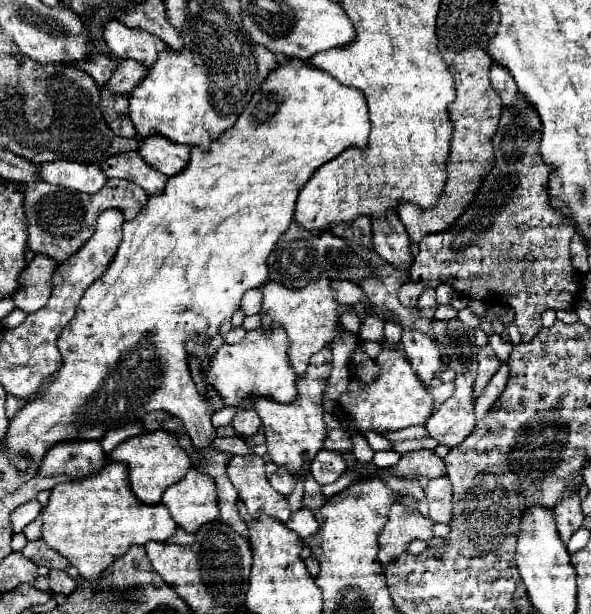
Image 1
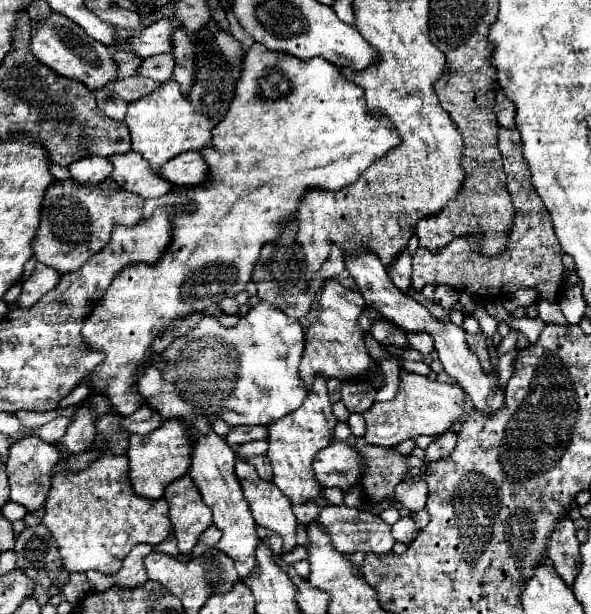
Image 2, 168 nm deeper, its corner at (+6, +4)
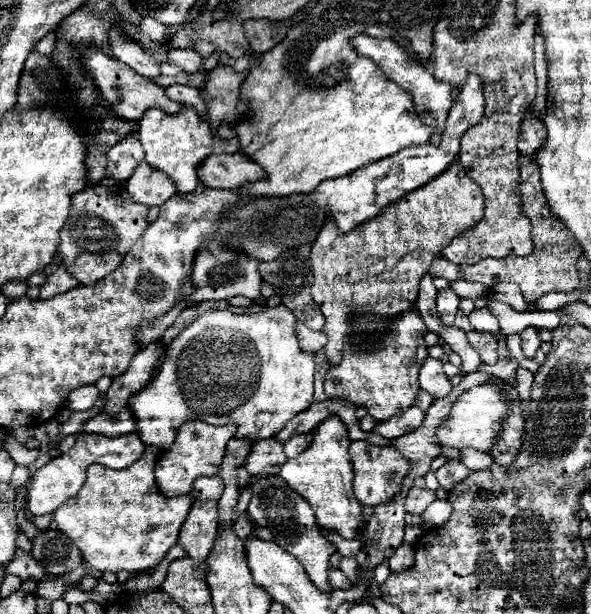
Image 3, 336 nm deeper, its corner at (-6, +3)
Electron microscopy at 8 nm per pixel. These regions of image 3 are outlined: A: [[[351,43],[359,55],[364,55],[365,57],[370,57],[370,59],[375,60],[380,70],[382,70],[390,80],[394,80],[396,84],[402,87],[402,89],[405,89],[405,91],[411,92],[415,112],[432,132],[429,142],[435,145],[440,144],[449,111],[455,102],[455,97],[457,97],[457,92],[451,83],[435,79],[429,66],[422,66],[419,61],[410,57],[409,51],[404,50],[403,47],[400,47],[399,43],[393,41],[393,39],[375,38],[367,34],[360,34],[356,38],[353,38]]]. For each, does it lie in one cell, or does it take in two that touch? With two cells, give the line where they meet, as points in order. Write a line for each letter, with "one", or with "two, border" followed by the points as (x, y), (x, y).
A: one

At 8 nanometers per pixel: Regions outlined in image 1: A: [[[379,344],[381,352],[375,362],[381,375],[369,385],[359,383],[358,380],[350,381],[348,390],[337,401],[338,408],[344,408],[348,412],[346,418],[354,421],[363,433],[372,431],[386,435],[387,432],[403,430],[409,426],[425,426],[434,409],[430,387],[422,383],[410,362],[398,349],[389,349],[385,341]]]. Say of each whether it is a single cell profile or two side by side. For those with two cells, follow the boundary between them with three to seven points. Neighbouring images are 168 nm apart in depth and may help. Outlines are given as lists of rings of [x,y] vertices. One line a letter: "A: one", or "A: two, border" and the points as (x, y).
A: one

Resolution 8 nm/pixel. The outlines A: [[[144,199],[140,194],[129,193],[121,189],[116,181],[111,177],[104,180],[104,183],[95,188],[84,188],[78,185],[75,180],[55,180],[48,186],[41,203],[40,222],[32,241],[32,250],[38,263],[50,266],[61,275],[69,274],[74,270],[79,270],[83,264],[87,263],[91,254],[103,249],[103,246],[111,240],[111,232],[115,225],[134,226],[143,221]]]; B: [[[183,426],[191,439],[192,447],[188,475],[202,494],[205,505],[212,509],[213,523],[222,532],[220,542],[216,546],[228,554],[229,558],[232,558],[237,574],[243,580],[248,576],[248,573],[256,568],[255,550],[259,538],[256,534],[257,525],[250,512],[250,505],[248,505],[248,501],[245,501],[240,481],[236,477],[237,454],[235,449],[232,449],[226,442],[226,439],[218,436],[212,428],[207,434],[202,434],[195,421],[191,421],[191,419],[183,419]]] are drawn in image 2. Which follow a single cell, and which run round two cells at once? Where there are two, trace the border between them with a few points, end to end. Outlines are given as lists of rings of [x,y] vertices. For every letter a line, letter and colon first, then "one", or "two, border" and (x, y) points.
A: one
B: one

